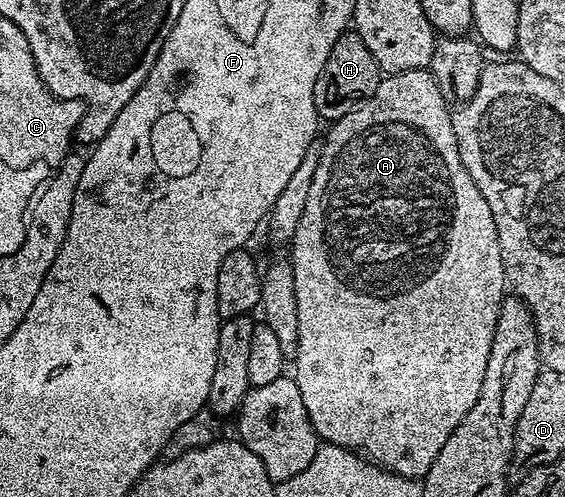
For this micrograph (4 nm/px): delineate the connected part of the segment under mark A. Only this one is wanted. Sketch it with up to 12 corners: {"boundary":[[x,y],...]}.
{"boundary":[[428,69],[291,240],[318,440],[420,480],[483,389],[495,217]]}

